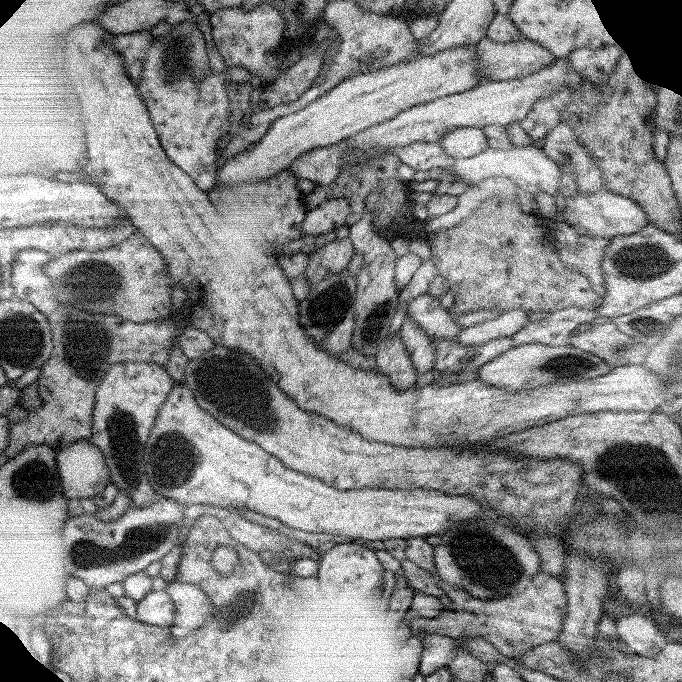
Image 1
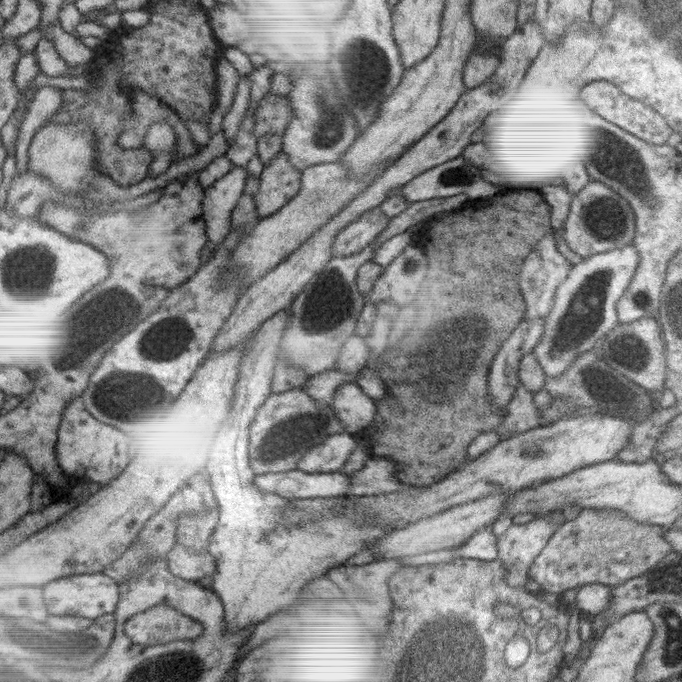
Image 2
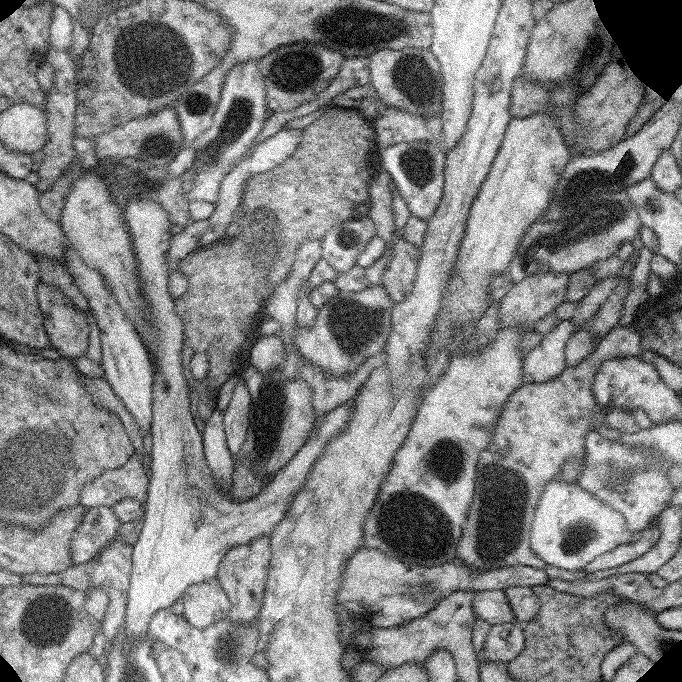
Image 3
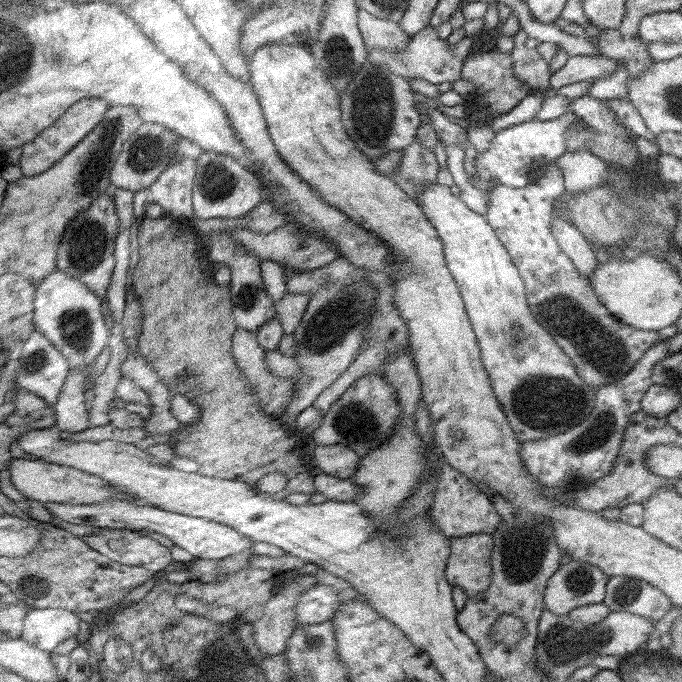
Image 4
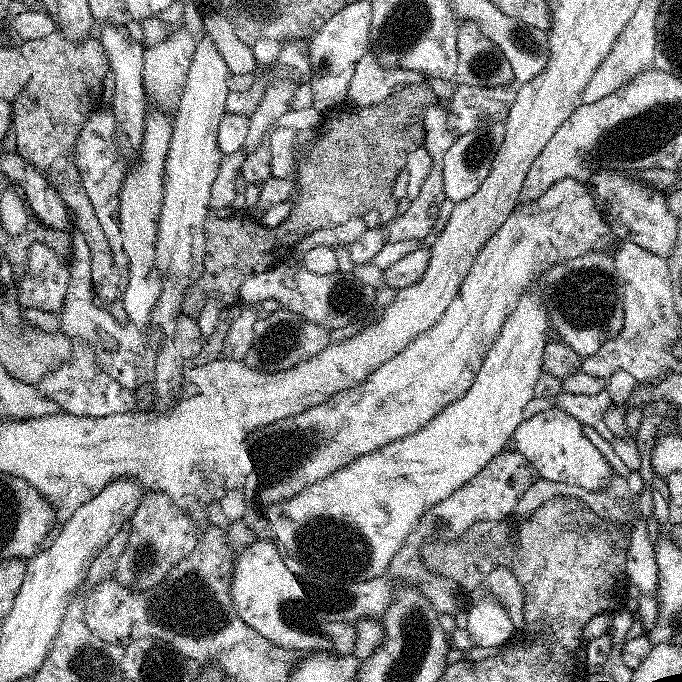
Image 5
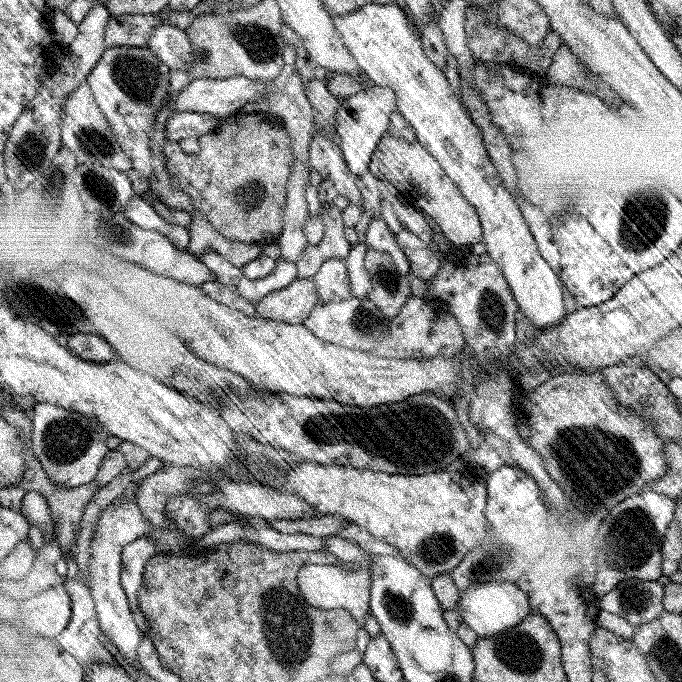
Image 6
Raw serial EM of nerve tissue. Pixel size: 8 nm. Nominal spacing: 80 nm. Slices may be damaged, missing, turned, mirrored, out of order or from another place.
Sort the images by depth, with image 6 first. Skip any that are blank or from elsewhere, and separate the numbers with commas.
6, 1, 5, 4, 3, 2

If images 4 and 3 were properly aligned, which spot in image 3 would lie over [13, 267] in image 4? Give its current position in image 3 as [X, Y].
[238, 15]

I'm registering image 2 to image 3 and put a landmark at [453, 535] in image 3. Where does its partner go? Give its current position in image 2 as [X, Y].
[103, 376]

